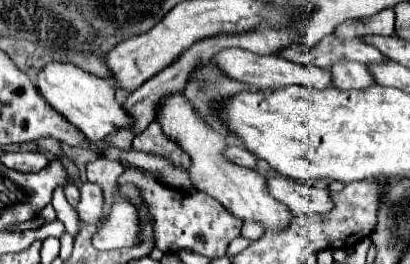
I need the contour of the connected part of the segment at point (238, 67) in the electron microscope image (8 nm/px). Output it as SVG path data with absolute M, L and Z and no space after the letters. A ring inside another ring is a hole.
M224 48L224 50L220 50L212 58L212 62L214 62L214 66L220 72L224 72L226 76L230 76L230 78L234 78L238 82L244 82L244 84L252 86L254 90L260 90L260 88L280 88L280 86L288 86L288 84L302 84L302 86L316 88L316 90L324 90L324 88L332 86L328 70L318 68L318 66L294 64L290 60L284 60L284 58L276 56L276 54L264 56L264 54L250 54L244 48Z

